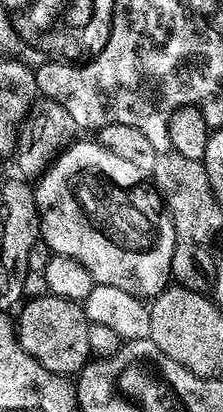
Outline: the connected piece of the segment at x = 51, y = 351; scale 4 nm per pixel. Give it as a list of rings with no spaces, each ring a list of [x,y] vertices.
[[[49,294],[41,295],[35,300],[27,299],[17,309],[17,312],[19,311],[18,316],[16,315],[18,342],[29,356],[40,362],[40,366],[44,366],[44,370],[55,372],[57,376],[73,377],[81,372],[82,367],[92,356],[88,336],[90,319],[77,300]]]

